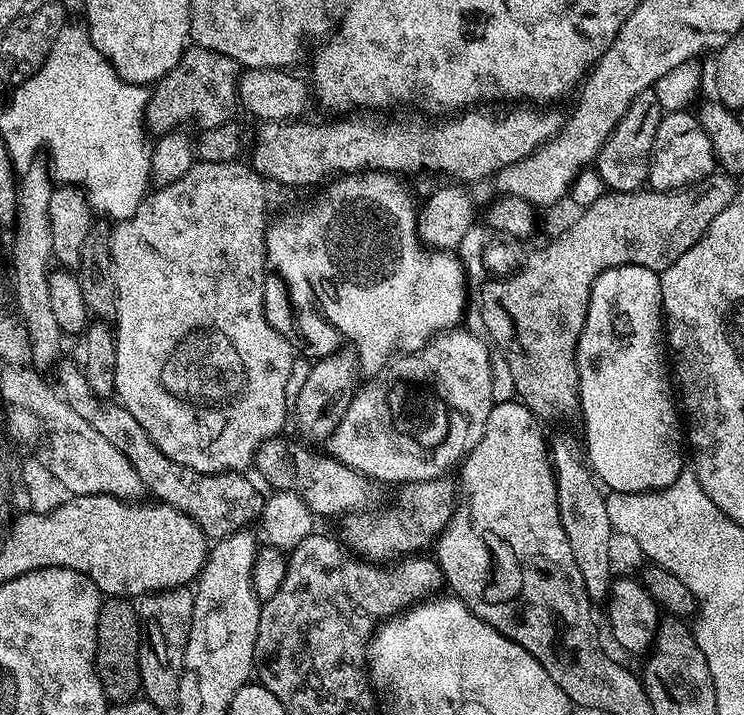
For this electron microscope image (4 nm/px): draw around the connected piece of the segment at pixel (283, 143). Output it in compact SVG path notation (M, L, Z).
M476 106L471 110L461 111L453 120L440 120L437 124L403 124L400 120L348 120L352 118L340 118L337 124L304 124L305 122L264 122L259 125L260 129L256 132L256 145L251 145L250 156L252 152L252 160L250 166L265 181L273 180L276 184L285 184L288 188L308 188L311 184L323 185L325 182L331 181L333 178L351 174L354 172L363 172L365 170L375 170L378 172L387 172L389 174L401 174L400 172L416 172L420 167L429 168L432 172L445 172L448 176L457 176L455 178L460 182L484 182L489 178L495 177L496 173L506 166L518 162L520 159L526 158L532 152L536 152L544 145L547 140L552 140L558 133L560 127L563 126L565 117L559 116L552 106L508 106L505 112L491 112L491 107Z

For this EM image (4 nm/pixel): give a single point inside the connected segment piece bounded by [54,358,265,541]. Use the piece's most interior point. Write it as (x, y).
(221, 503)

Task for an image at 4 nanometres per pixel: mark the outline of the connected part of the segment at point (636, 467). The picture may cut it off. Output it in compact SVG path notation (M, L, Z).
M614 266L600 272L590 290L586 320L582 326L582 332L578 338L576 347L576 365L578 366L578 382L580 383L580 407L579 415L584 415L584 440L586 460L590 465L597 481L605 489L612 492L659 492L660 489L674 483L682 470L680 464L680 444L682 448L682 424L676 421L678 416L678 404L674 399L674 384L670 379L670 364L664 361L666 356L666 344L662 339L662 294L660 293L660 273L650 270L646 266Z

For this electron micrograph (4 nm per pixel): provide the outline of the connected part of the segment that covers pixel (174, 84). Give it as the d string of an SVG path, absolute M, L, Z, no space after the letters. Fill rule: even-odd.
M189 46L185 48L178 66L157 80L151 89L144 111L144 123L152 134L175 132L196 120L197 129L213 128L229 123L238 112L238 82L242 68L234 58L215 53L214 50Z

